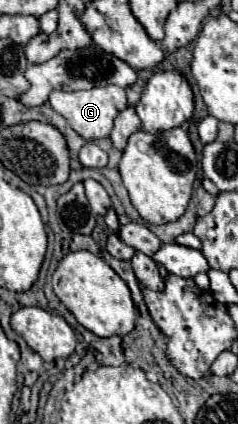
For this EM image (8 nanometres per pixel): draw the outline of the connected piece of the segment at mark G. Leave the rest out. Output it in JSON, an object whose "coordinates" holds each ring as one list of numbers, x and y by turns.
{"coordinates":[[103,86,103,88,91,88,91,90,77,90,77,92,65,92,65,90,53,90,49,96,51,108,61,114,67,124,85,140,99,140,107,138,113,130,113,120,121,110,127,108,127,96,125,90,119,86]]}

